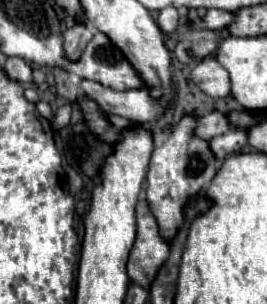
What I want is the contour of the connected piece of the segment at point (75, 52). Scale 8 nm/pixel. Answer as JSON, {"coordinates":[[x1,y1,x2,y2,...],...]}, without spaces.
{"coordinates":[[74,23,70,29,64,31,64,49,66,49,66,55,70,59,80,59,84,47,88,45,88,41,92,39,92,31,84,25,84,23]]}

